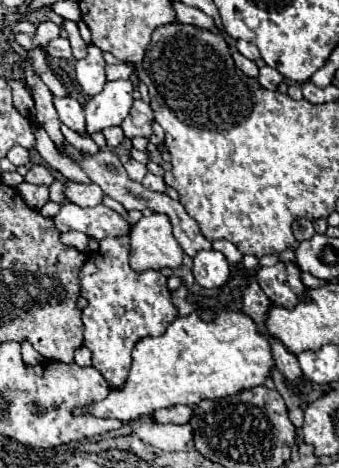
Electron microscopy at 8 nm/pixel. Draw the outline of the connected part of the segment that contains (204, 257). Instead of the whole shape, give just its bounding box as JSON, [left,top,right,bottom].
[193,250,231,288]

